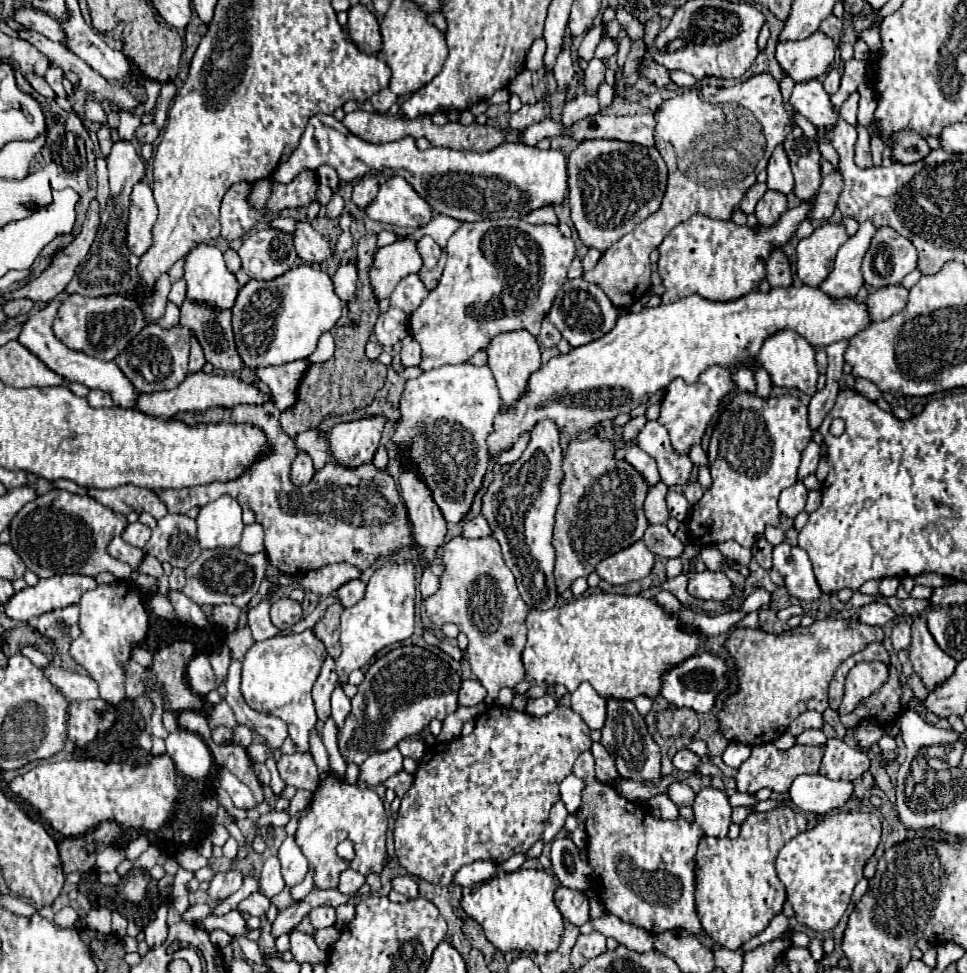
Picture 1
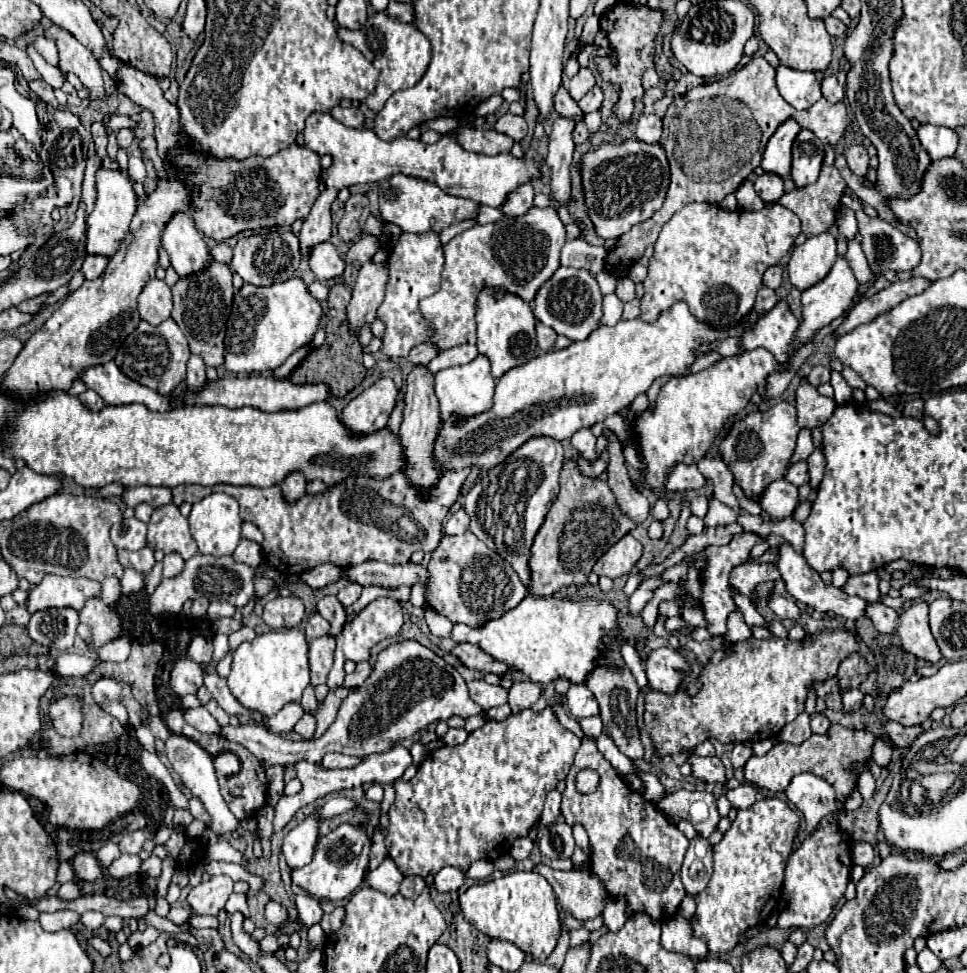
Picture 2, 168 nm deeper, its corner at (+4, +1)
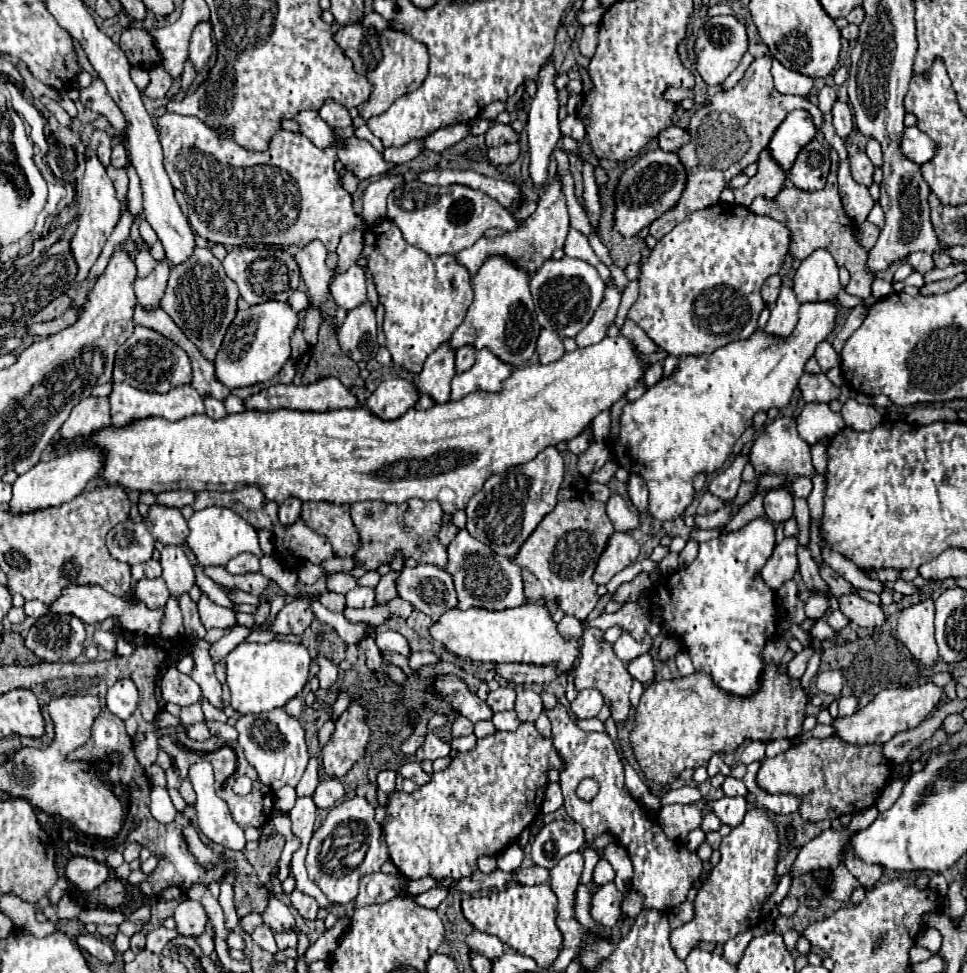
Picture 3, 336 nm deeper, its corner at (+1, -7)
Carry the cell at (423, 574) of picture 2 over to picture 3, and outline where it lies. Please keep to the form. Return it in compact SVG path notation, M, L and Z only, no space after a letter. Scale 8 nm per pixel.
M418 564L416 568L404 566L400 570L400 576L396 578L396 590L402 600L408 600L416 610L424 612L432 618L432 622L438 622L440 616L456 606L456 592L452 578L442 568L436 568L432 564Z

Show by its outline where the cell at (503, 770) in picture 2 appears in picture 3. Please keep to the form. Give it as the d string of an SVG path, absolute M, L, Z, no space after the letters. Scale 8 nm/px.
M522 722L514 732L496 732L476 742L474 750L458 752L446 770L434 772L430 782L416 792L406 794L402 790L388 798L384 840L388 854L398 872L408 880L424 876L440 878L468 878L478 870L476 860L480 856L500 856L512 846L520 832L528 828L540 814L544 792L548 786L548 770L562 772L566 760L558 754L550 738L544 738L532 722Z

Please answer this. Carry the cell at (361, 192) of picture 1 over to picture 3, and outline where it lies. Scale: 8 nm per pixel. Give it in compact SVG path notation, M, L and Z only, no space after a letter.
M352 230L352 232L346 232L342 238L340 238L340 244L338 244L338 270L344 272L348 270L356 260L358 256L362 254L362 246L364 246L364 230Z

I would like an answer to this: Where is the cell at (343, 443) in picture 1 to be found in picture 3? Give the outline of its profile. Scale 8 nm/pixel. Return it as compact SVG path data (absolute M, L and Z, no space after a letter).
M402 378L386 380L382 382L374 394L364 402L364 408L368 408L374 416L380 420L396 420L406 414L418 400L416 388Z

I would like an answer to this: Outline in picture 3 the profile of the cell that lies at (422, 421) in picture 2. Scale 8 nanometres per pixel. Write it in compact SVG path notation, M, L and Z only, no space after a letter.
M442 344L424 362L416 388L420 394L428 394L436 404L446 404L450 400L450 382L454 374L454 352L448 348L448 344Z

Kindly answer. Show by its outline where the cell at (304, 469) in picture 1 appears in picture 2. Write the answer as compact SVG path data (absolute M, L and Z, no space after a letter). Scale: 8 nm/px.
M293 472L289 474L283 482L281 482L281 492L285 502L297 502L301 496L305 496L305 478L301 472Z

